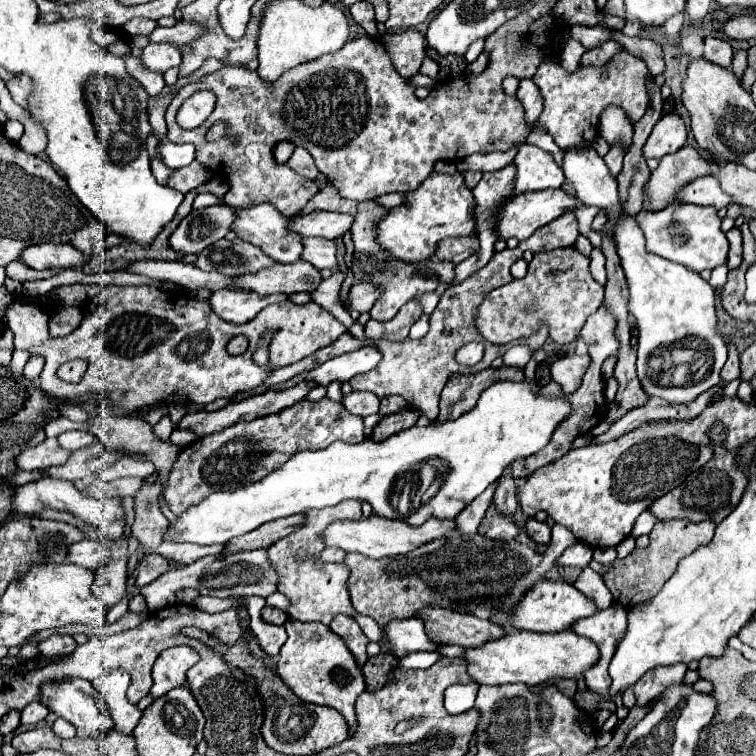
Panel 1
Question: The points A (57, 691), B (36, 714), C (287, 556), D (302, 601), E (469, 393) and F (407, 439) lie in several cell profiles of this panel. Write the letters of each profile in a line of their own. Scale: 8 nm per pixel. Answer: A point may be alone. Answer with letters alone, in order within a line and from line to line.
A
B
C D
E
F

